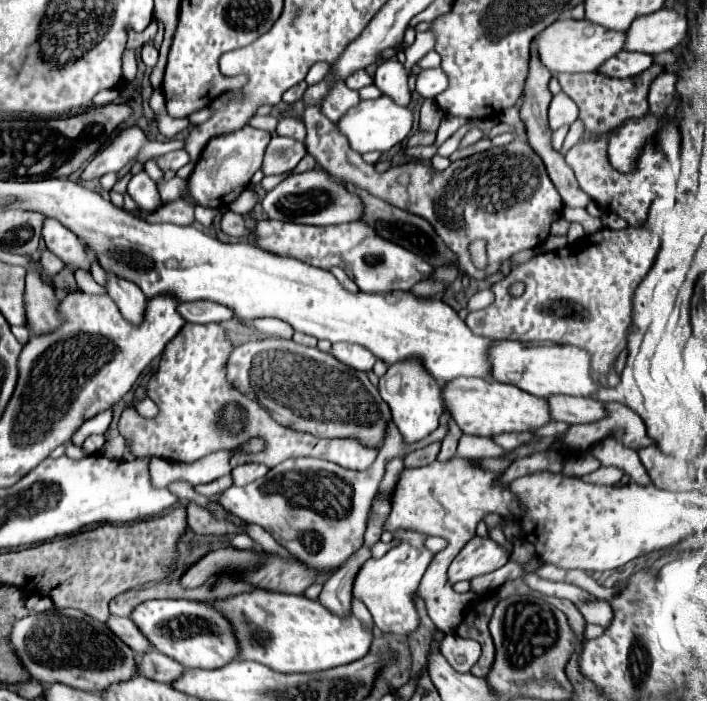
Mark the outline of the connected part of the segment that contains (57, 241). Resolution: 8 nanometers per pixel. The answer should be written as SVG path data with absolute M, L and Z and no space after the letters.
M47 219L43 227L43 239L47 249L55 253L63 263L81 263L81 267L89 269L89 255L85 253L83 243L71 229L61 225L61 221Z

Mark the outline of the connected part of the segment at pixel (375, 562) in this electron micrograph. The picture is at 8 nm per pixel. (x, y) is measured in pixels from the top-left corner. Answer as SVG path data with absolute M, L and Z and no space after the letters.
M395 531L395 539L399 539L399 545L395 545L381 559L369 559L369 563L361 567L355 579L353 595L367 605L373 615L373 623L385 633L413 633L419 627L419 583L433 561L433 553L425 547L427 537L429 535L419 531Z

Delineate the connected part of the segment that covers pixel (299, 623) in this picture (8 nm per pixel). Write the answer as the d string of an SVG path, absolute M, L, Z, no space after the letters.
M257 589L249 595L237 595L229 603L213 603L225 609L237 623L241 639L241 659L251 659L281 673L313 673L337 665L347 665L367 655L373 643L373 631L353 613L349 619L333 615L325 605L305 595L289 595Z

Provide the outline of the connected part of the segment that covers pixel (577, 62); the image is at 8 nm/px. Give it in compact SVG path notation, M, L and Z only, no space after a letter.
M557 19L541 35L537 35L537 51L551 73L585 73L597 71L607 59L615 57L625 47L627 35L621 31L605 29L587 19Z

